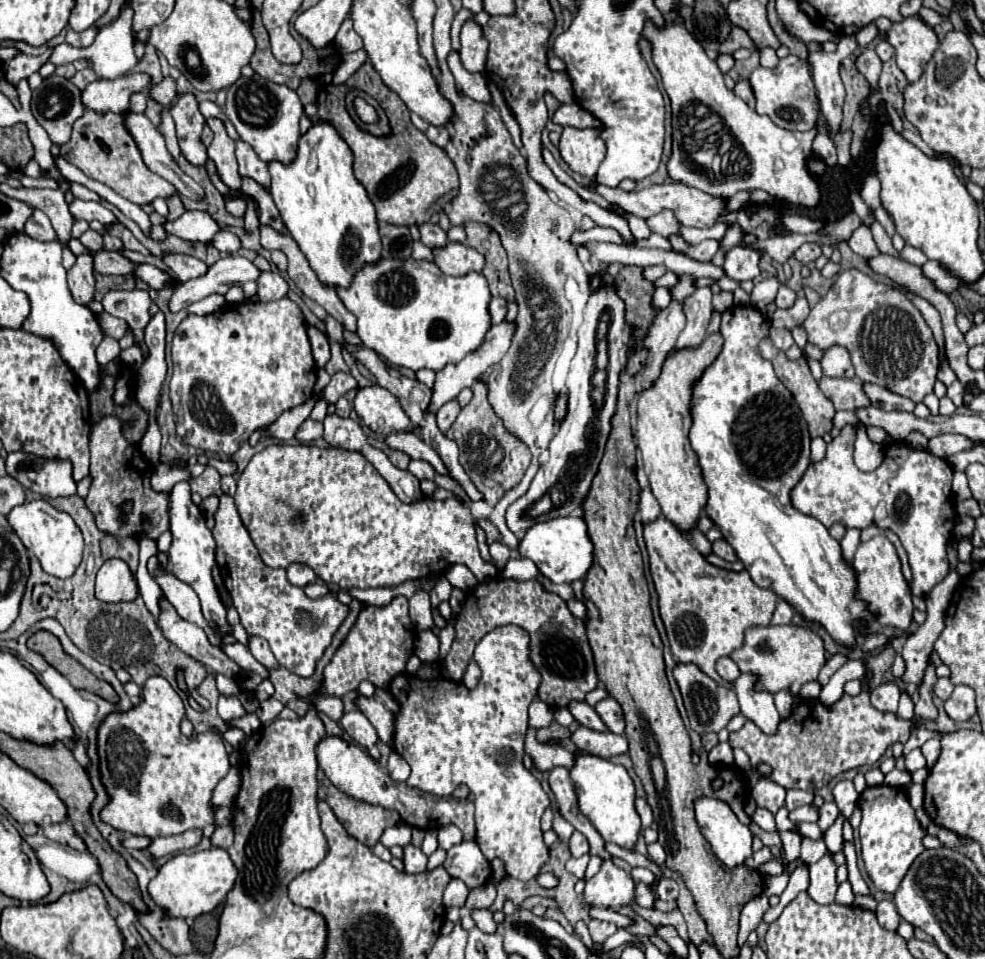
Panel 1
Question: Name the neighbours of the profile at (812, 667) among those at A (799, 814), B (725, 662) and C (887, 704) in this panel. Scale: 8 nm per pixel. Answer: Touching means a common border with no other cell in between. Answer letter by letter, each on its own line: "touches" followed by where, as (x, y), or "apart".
A: apart
B: touches (735, 663)
C: apart

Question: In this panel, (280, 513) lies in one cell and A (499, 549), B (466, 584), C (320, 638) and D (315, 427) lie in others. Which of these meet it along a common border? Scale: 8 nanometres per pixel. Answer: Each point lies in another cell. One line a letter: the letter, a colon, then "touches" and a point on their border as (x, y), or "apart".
A: touches (495, 565)
B: touches (463, 565)
C: touches (251, 538)
D: touches (305, 443)

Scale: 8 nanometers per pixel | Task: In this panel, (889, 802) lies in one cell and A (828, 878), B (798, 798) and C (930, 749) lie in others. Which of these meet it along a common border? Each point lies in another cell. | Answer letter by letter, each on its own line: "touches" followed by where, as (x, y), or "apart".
A: apart
B: apart
C: apart

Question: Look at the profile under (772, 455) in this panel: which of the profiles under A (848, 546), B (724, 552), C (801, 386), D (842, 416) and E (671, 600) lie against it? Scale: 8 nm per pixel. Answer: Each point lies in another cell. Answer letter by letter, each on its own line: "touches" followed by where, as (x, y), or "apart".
A: touches (841, 554)
B: touches (731, 547)
C: touches (784, 386)
D: apart
E: touches (759, 585)

